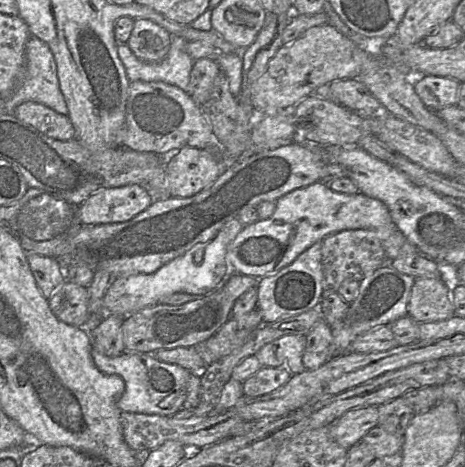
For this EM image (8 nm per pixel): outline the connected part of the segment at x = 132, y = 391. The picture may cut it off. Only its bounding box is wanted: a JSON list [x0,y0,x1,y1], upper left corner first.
[92,347,191,416]

